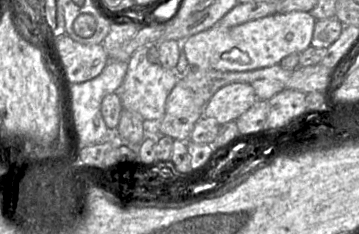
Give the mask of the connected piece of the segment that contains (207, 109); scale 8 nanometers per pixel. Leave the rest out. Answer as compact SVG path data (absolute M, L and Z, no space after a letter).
M231 83L220 88L203 107L203 116L214 118L219 124L236 121L258 100L254 88L246 83Z

